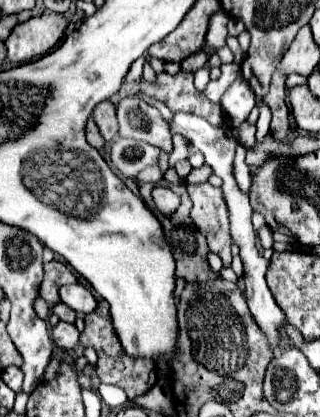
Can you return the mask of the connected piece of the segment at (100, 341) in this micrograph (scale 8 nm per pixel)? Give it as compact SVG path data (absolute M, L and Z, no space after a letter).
M100 301L98 307L90 315L86 315L84 323L86 323L86 329L80 335L80 343L84 347L94 347L98 351L96 373L98 373L98 377L100 377L102 383L118 385L118 387L122 387L126 391L126 395L130 399L134 399L138 395L144 395L158 381L156 365L154 365L152 359L134 359L134 357L128 357L124 353L124 349L120 347L120 341L118 341L118 337L114 333L112 321L110 321L110 311L108 311L108 303L106 301Z

